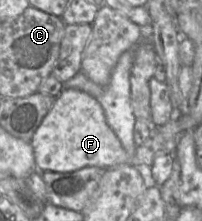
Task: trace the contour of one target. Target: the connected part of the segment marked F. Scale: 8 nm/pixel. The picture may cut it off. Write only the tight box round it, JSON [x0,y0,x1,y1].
[30,88,166,173]

